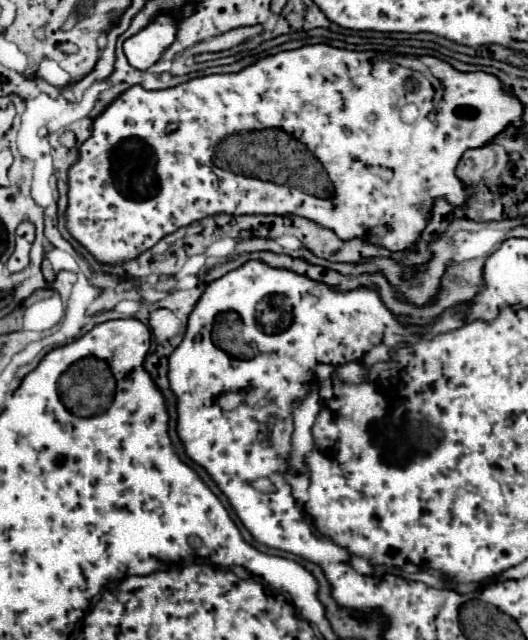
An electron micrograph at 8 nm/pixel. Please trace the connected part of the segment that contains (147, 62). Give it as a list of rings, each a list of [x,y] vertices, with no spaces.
[[[166,13],[156,17],[138,35],[130,37],[124,43],[124,53],[132,67],[148,69],[162,57],[162,53],[168,49],[174,37],[176,37],[176,21],[172,15]]]

